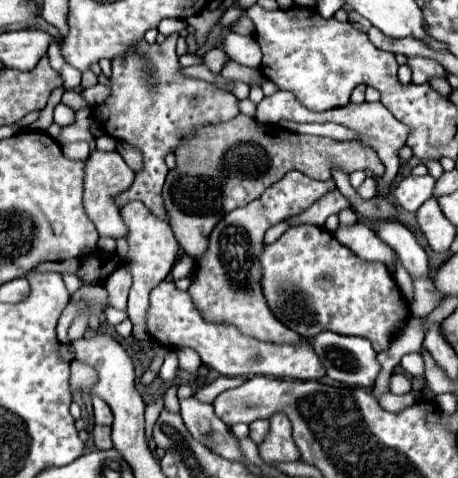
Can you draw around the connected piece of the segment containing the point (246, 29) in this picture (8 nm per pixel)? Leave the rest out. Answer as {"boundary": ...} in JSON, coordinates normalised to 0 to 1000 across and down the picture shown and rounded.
{"boundary":[[[531,33],[513,54],[500,54],[500,63],[504,63],[504,67],[517,67],[517,71],[526,71],[526,75],[552,75],[552,67],[557,67],[552,46],[548,46],[539,33]]]}

